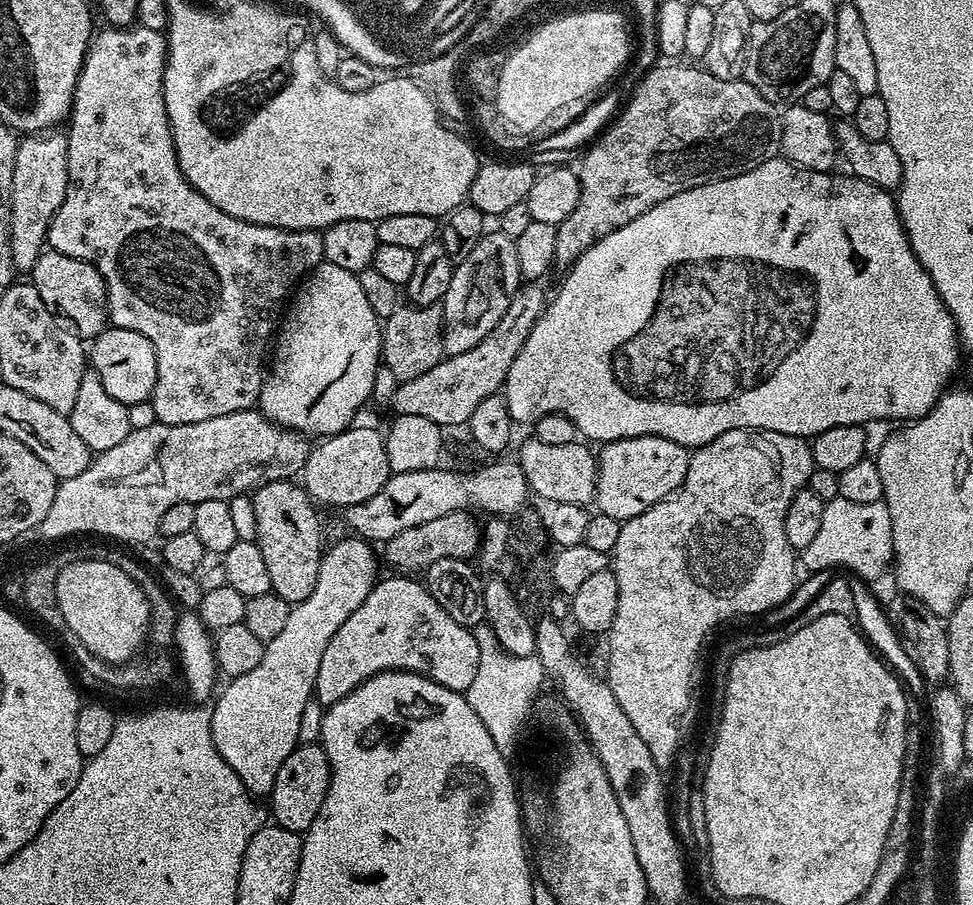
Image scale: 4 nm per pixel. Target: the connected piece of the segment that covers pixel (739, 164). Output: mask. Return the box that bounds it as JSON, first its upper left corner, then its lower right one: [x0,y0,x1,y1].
[554,64,781,266]

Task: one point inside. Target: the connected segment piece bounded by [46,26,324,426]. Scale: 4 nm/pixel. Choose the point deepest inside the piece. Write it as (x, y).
(206, 287)

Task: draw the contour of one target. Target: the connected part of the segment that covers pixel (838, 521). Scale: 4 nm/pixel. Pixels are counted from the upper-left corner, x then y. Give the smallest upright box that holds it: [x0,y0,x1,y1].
[802,496,893,582]

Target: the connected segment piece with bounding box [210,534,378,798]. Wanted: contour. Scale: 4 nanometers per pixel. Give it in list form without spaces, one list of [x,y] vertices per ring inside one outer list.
[[[348,534],[345,540],[323,549],[318,566],[318,582],[314,582],[314,594],[302,602],[292,605],[290,615],[286,617],[283,629],[275,638],[270,638],[264,645],[262,662],[250,670],[250,674],[233,676],[227,681],[224,689],[219,689],[210,711],[212,721],[210,730],[214,738],[214,746],[222,758],[231,766],[238,778],[242,778],[245,791],[253,797],[267,797],[274,786],[274,778],[278,778],[278,770],[286,758],[301,743],[300,723],[306,706],[313,701],[312,691],[316,688],[316,679],[320,676],[320,667],[324,664],[324,655],[333,647],[332,639],[338,634],[338,626],[366,602],[366,594],[378,583],[376,576],[376,556],[372,553],[373,545],[361,540],[355,534]]]

